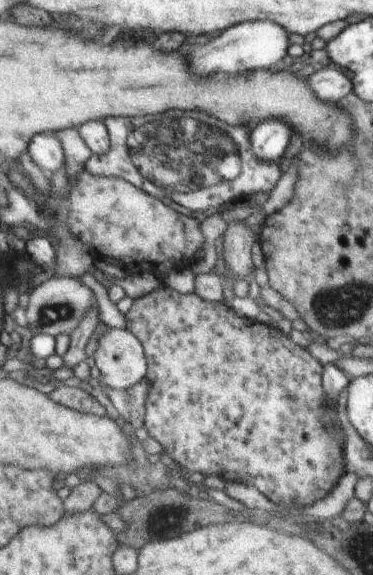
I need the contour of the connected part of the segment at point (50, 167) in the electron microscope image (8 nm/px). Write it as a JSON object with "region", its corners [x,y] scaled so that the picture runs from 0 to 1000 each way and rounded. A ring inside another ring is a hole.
{"region":[[[147,231],[94,237],[72,261],[86,278],[123,304],[147,304],[164,290],[172,290],[174,266],[169,266],[169,252],[147,238]]]}

